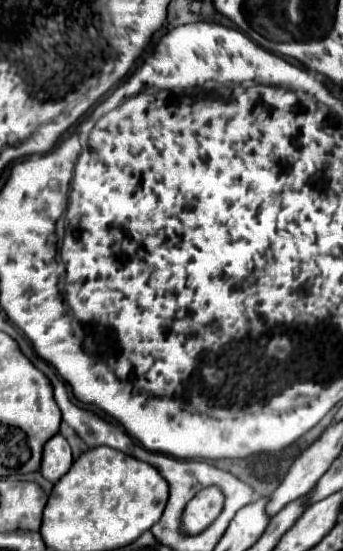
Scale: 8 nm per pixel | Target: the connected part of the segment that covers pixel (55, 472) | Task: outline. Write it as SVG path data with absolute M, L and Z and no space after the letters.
M56 434L44 446L40 472L42 472L42 476L46 480L50 480L52 484L56 484L70 470L70 466L72 466L70 444L66 442L66 438L62 434Z

